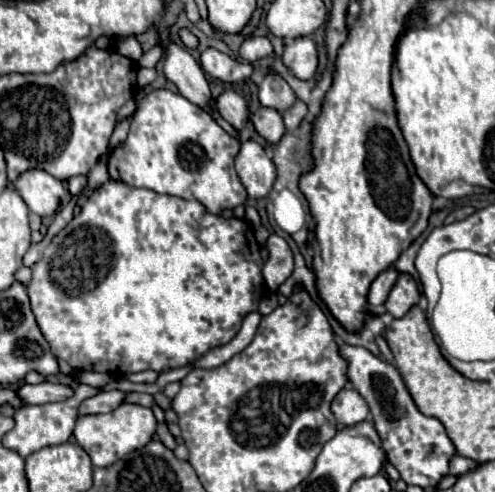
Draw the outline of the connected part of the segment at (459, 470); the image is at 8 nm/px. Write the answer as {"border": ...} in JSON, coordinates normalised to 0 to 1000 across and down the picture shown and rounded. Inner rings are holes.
{"border":[[[919,925],[919,929],[911,929],[911,941],[907,941],[907,965],[935,965],[935,961],[960,953],[960,945],[964,945],[960,937]]]}

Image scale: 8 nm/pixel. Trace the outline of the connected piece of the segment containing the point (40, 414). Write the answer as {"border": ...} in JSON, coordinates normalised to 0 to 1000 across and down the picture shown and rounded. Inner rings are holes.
{"border":[[[156,783],[152,787],[152,799],[147,807],[131,811],[131,815],[119,815],[119,819],[95,819],[95,823],[51,823],[42,827],[34,839],[30,839],[30,868],[6,888],[6,904],[34,917],[42,929],[55,929],[87,909],[99,909],[99,904],[123,904],[131,896],[139,896],[143,880],[147,880],[147,868],[152,868],[152,852],[156,852],[156,835],[160,835],[160,823],[168,811],[184,807],[200,799],[200,791],[192,787],[180,787],[180,783]]]}

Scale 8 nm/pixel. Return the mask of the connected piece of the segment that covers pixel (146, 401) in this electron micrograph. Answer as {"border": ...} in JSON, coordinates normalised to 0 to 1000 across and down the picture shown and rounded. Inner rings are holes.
{"border":[[[265,799],[265,803],[257,803],[253,815],[277,819],[277,823],[289,823],[289,827],[309,827],[313,823],[309,803],[301,803],[301,799]]]}

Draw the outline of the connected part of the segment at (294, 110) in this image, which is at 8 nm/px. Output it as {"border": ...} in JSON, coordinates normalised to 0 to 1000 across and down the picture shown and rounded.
{"border":[[[600,205],[588,222],[580,222],[580,226],[572,230],[572,246],[576,246],[580,266],[600,262],[600,258],[608,254],[608,246],[616,242],[616,234],[620,234],[620,213],[616,213],[612,205]]]}

